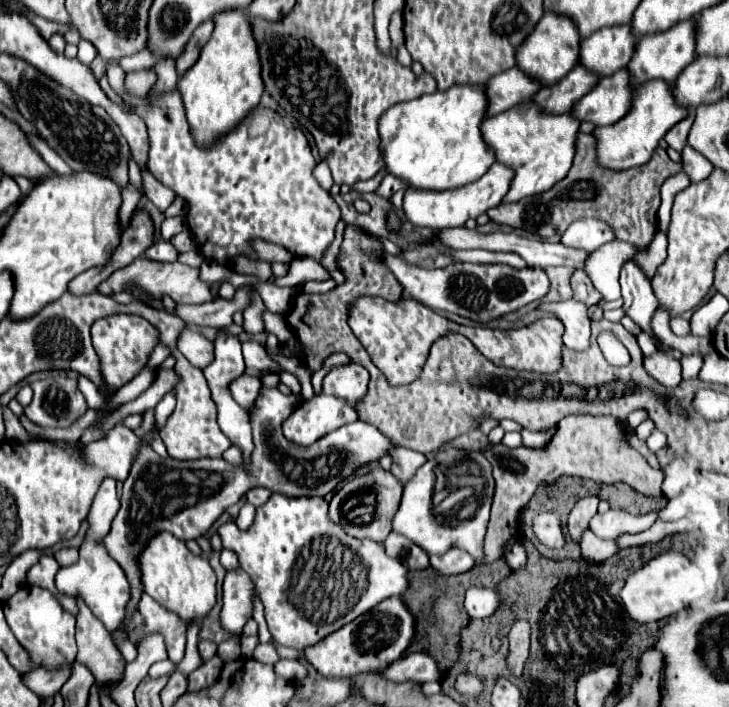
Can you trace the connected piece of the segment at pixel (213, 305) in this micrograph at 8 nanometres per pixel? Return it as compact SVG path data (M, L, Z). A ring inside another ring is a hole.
M240 288L236 290L234 300L224 300L224 298L216 298L214 302L206 302L200 306L184 306L178 304L178 316L184 322L190 324L204 324L204 326L214 326L214 328L222 328L222 326L230 326L232 324L232 314L236 310L244 310L246 304L250 302L250 288Z

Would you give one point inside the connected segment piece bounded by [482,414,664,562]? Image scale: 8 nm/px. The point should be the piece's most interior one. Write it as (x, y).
(594, 447)

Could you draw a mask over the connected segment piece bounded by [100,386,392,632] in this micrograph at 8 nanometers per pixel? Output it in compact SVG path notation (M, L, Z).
M260 388L254 410L250 414L250 424L254 430L254 450L250 454L248 468L244 468L242 464L232 466L224 458L200 458L188 462L160 458L144 442L144 434L148 434L148 430L152 430L156 422L154 410L146 410L142 414L142 424L134 432L142 440L140 450L132 462L130 476L124 482L120 510L112 520L110 532L100 540L108 554L126 570L132 586L128 618L120 626L122 632L130 622L142 594L136 558L154 534L166 530L174 536L202 536L228 506L236 504L242 496L246 496L248 490L258 486L288 496L326 496L342 482L342 478L354 474L356 468L368 462L376 462L382 454L386 454L386 450L392 448L392 442L384 434L360 420L344 424L336 432L326 434L314 446L292 444L282 434L282 422L294 408L294 400L294 396L284 396L278 388Z

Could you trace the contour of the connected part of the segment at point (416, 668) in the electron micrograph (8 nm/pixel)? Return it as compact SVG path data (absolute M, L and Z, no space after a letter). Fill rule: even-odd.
M416 652L408 654L396 662L392 662L386 670L384 676L394 682L404 682L404 680L414 680L414 682L438 682L442 678L442 670L434 656L428 652Z

